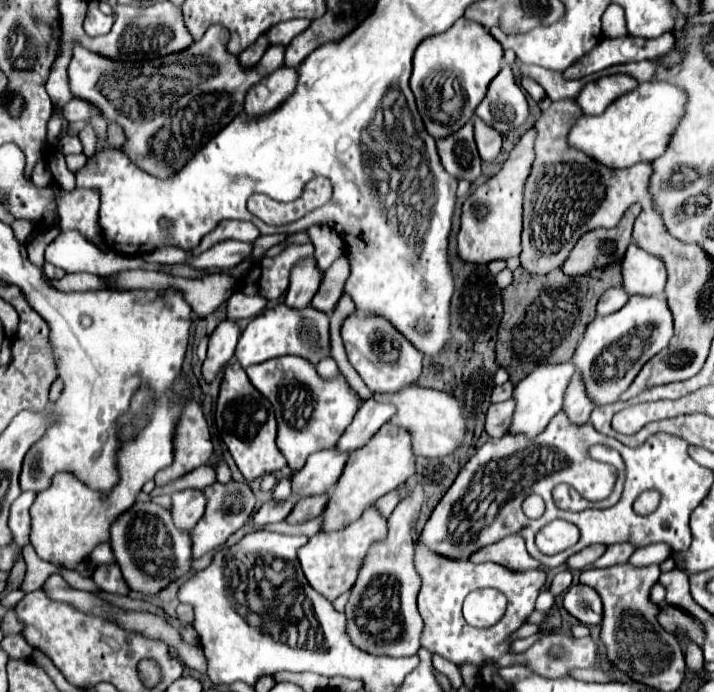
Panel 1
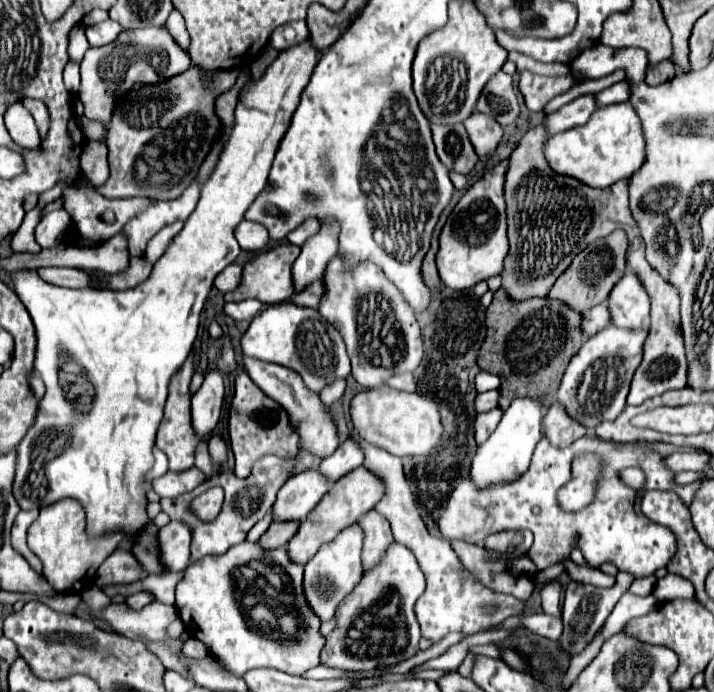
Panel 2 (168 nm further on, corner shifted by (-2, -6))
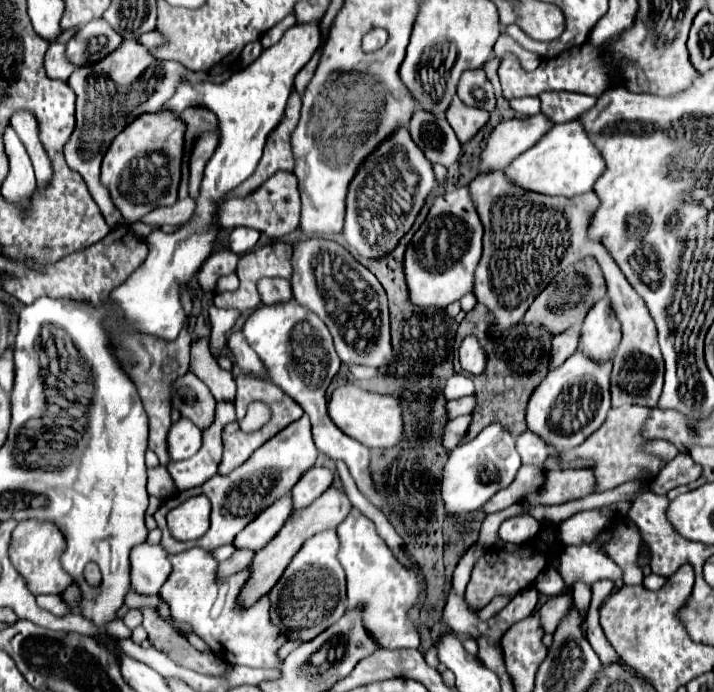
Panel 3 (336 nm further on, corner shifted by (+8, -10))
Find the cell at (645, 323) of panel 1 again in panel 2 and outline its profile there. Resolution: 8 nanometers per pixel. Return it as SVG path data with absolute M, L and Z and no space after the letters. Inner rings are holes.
M609 325L581 345L579 353L567 365L557 389L557 401L565 407L571 419L587 429L593 429L603 421L613 421L619 417L619 413L625 409L631 377L639 367L645 337L647 331L623 331ZM587 373L589 377L585 377Z

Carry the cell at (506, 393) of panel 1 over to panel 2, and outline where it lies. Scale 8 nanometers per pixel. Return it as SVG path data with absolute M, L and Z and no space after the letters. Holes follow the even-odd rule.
M495 389L495 391L479 393L479 395L475 397L475 411L477 411L477 413L483 413L483 411L489 411L489 409L497 407L497 399L499 399L497 393L499 393L497 389Z

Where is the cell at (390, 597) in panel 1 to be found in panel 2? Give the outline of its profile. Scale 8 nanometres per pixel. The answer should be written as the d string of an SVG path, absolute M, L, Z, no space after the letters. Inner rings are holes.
M393 543L383 563L367 571L353 593L337 607L337 625L327 635L321 651L321 665L343 671L367 671L387 659L389 663L401 663L413 657L419 651L419 623L413 607L423 591L425 579L415 555L407 547Z

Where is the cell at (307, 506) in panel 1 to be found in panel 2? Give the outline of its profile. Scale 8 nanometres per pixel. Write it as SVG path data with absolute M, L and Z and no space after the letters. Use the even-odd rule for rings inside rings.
M287 521L287 523L273 523L257 541L263 549L277 549L287 545L287 541L291 539L291 535L295 535L299 523L295 521Z

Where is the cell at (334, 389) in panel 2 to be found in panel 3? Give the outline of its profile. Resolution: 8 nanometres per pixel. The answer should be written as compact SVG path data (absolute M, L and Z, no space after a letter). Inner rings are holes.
M303 415L299 421L291 423L289 427L279 431L273 439L269 439L269 443L259 447L259 451L255 451L241 467L231 471L227 477L215 475L207 483L203 483L201 487L181 491L181 493L165 499L155 513L155 521L157 521L159 529L163 531L161 543L165 545L165 549L169 553L183 553L183 551L193 549L193 547L201 547L205 551L215 551L217 547L231 543L235 539L235 535L241 529L245 529L247 523L251 523L261 509L269 507L275 499L287 495L293 489L293 485L299 481L299 477L315 465L315 459L317 459L317 449L315 449L313 437L311 437L311 423L309 423L309 417ZM201 493L205 493L211 501L211 527L209 527L209 531L197 541L177 541L177 539L173 539L173 535L169 533L167 523L165 523L167 511L173 509L175 505L183 503L185 499L189 499L193 495L201 495ZM251 503L259 503L259 509L251 509L249 507Z

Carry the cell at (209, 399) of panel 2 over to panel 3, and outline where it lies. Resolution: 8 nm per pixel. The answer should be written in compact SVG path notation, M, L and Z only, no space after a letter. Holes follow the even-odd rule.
M181 417L177 423L173 423L167 439L171 459L181 461L195 455L195 451L201 447L201 429L193 425L191 419Z

